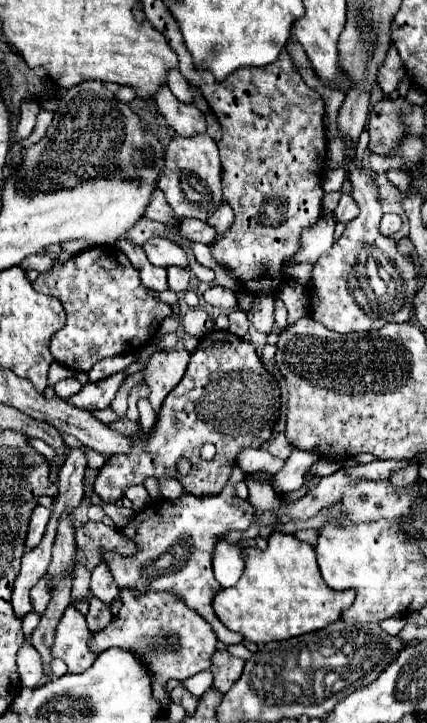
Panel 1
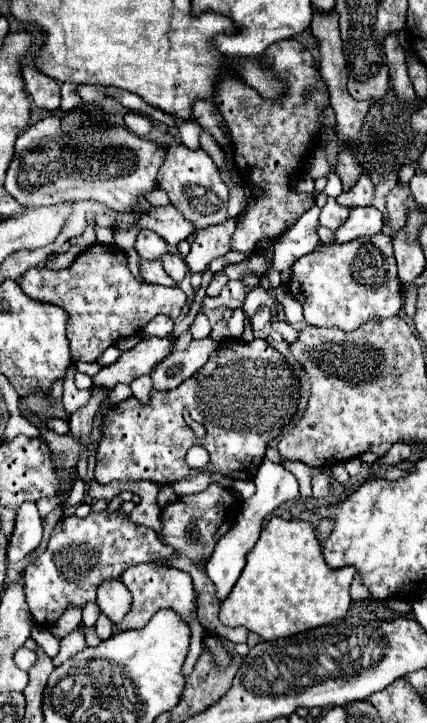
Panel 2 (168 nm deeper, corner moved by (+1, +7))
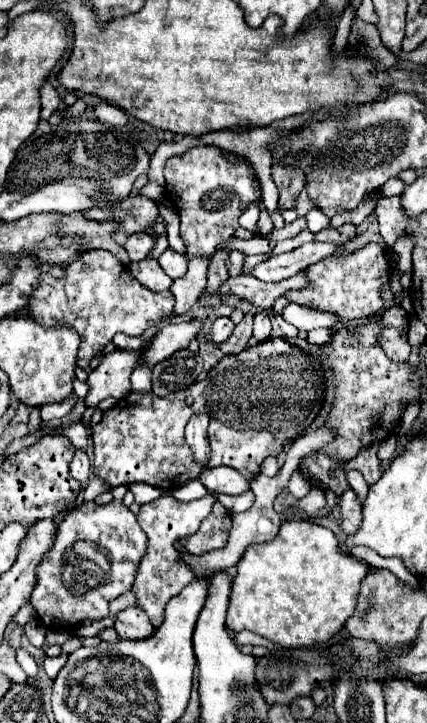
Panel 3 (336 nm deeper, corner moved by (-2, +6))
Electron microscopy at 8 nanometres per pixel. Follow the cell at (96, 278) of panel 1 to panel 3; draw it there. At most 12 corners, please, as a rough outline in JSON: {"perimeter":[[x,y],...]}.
{"perimeter":[[107,250],[41,274],[29,306],[43,328],[81,336],[79,368],[117,332],[171,322],[151,292]]}

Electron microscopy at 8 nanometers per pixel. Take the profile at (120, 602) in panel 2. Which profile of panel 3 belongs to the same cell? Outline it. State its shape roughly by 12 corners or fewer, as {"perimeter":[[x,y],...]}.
{"perimeter":[[141,606],[119,612],[115,630],[123,640],[155,632]]}

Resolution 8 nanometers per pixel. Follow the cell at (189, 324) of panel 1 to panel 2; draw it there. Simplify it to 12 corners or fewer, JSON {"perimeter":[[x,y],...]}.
{"perimeter":[[198,313],[190,325],[194,339],[210,335],[210,321],[204,313]]}

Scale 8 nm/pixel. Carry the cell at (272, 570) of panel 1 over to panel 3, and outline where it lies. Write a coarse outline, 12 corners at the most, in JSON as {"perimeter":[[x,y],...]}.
{"perimeter":[[287,520],[237,564],[227,628],[333,638],[369,564]]}

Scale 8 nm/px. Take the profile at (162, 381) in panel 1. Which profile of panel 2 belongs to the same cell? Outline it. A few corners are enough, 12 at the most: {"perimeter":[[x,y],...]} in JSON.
{"perimeter":[[192,341],[150,373],[154,389],[168,391],[208,361],[216,341]]}

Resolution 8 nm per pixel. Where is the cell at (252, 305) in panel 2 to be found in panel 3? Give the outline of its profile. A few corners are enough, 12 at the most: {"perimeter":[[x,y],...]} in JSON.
{"perimeter":[[289,304],[283,318],[301,332],[335,328],[329,312]]}

